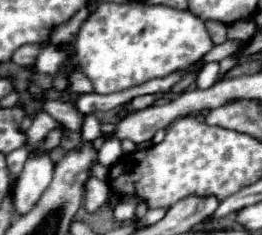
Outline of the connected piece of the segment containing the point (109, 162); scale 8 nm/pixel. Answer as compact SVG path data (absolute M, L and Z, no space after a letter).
M108 139L106 141L106 167L112 167L118 159L122 157L122 149L120 149L120 141L118 139Z

